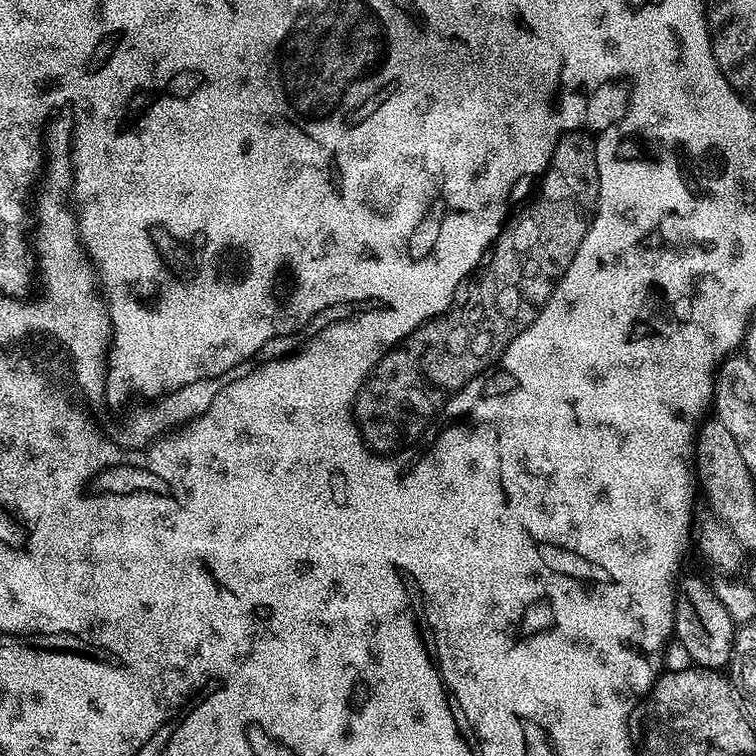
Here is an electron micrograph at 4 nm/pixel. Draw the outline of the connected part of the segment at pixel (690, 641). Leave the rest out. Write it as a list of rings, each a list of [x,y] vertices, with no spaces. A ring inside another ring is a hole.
[[[686,576],[679,581],[676,590],[675,639],[686,646],[686,654],[690,654],[693,665],[713,670],[723,669],[732,659],[732,643],[737,625],[733,624],[730,614],[726,614],[726,606],[722,606],[711,583],[707,584],[700,576]]]

